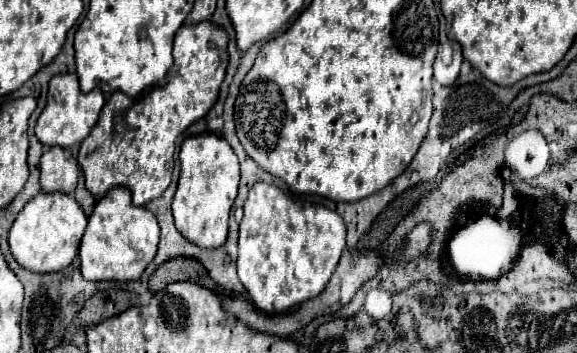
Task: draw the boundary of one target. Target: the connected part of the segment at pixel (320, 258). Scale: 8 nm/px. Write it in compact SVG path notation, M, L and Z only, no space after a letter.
M255 184L245 200L245 216L239 224L239 258L237 274L245 290L249 292L253 304L269 314L281 314L313 296L319 296L345 248L345 222L341 216L321 204L299 202L287 196L281 188L273 184Z

